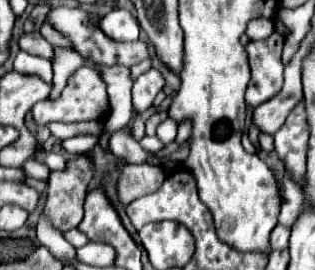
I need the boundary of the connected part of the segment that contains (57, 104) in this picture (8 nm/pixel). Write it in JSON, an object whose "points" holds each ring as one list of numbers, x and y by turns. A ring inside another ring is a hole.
{"points":[[81,67,77,69,69,81,67,87,63,89,63,93,59,95,59,99,55,101,39,101,39,105,35,105,31,109,33,121,41,127,47,127,49,121,59,121,59,123,77,123,77,121,91,121,91,119,99,119,105,115,107,111,107,91,105,91,105,83,101,81,99,73,89,69,89,67]]}

